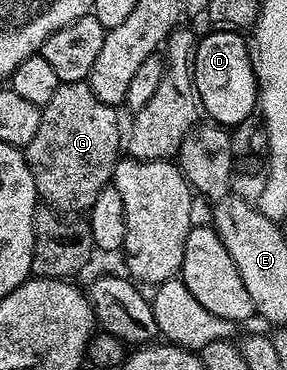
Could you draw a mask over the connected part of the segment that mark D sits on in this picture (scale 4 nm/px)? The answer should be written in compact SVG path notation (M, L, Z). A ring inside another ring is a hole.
M217 29L215 33L204 35L198 40L195 59L193 60L193 81L196 83L197 96L202 110L214 124L231 129L231 126L243 122L258 106L257 76L254 75L250 46L238 30Z

